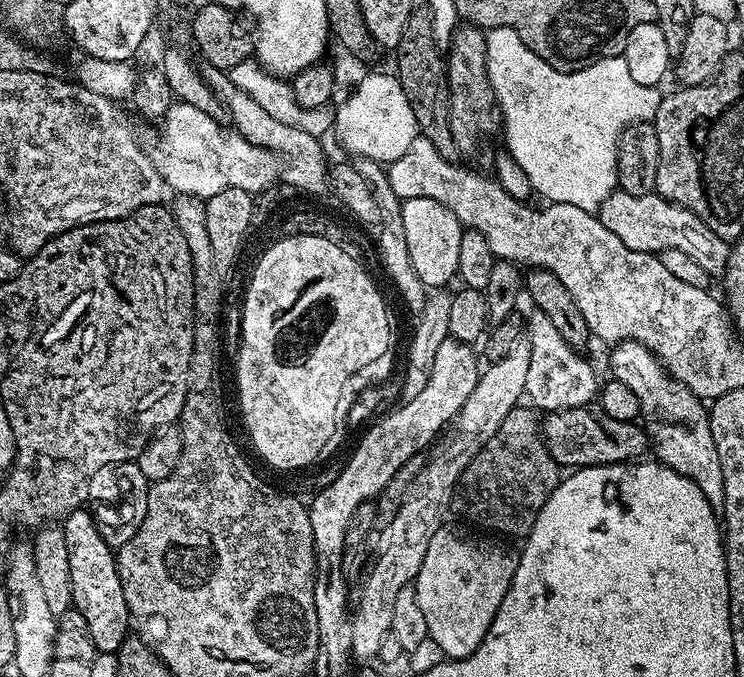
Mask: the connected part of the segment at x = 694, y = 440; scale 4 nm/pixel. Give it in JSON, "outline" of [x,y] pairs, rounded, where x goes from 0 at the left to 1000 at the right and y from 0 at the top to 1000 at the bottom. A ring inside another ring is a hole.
{"outline":[[[837,502],[819,520],[823,520],[817,526],[821,560],[847,570],[851,582],[858,582],[863,631],[875,651],[875,672],[886,684],[901,688],[901,694],[911,694],[917,706],[927,706],[944,724],[949,742],[972,746],[970,685],[965,682],[965,659],[960,659],[948,592],[902,555],[887,536],[887,527],[856,502]]]}

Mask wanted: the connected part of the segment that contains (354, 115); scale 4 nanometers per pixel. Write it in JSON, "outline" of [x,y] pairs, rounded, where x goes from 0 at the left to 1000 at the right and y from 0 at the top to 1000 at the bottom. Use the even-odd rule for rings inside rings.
{"outline":[[[500,106],[478,124],[478,131],[464,145],[449,165],[449,199],[465,225],[485,238],[501,238],[520,245],[540,233],[551,222],[551,210],[560,201],[556,162],[546,151],[546,133],[540,133],[531,111]]]}

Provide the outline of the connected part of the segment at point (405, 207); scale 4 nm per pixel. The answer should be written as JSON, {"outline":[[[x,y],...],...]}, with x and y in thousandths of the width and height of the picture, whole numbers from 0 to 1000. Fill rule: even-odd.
{"outline":[[[558,290],[542,297],[538,303],[538,313],[551,387],[555,388],[556,403],[562,405],[566,417],[575,428],[591,428],[602,422],[597,419],[605,418],[606,414],[612,415],[614,412],[613,400],[616,399],[616,369],[621,365],[621,346],[625,341],[618,323],[603,307],[594,304],[594,298],[583,298],[581,292],[573,292],[571,290]]]}

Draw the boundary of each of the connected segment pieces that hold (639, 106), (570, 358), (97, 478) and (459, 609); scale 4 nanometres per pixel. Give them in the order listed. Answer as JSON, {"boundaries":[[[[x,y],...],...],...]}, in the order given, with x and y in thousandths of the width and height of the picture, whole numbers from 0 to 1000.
{"boundaries":[[[[657,41],[652,59],[653,103],[672,155],[675,207],[683,211],[680,223],[696,239],[722,291],[733,290],[733,297],[743,301],[765,301],[777,304],[777,310],[800,315],[831,278],[828,219],[833,201],[849,183],[880,179],[890,146],[888,131],[852,121],[836,80],[805,89],[776,106],[753,106],[723,86],[690,41]]],[[[715,458],[710,479],[707,473],[707,501],[712,511],[712,548],[707,552],[704,576],[708,589],[715,589],[714,595],[727,610],[784,603],[802,589],[804,560],[800,547],[780,527],[784,524],[776,516],[763,510],[755,493],[750,493],[750,482],[743,482],[734,464]]],[[[171,679],[163,685],[137,688],[132,700],[126,700],[118,713],[118,737],[116,749],[124,758],[132,777],[132,789],[153,812],[160,812],[185,789],[185,777],[191,777],[191,765],[196,759],[199,740],[200,709],[194,705],[191,694],[179,681]]],[[[594,777],[578,795],[573,824],[567,824],[567,836],[556,858],[562,897],[573,913],[575,944],[594,954],[601,973],[620,975],[642,960],[694,846],[691,815],[665,804],[661,799],[665,796],[651,796],[656,798],[617,792],[602,777]]]]}

